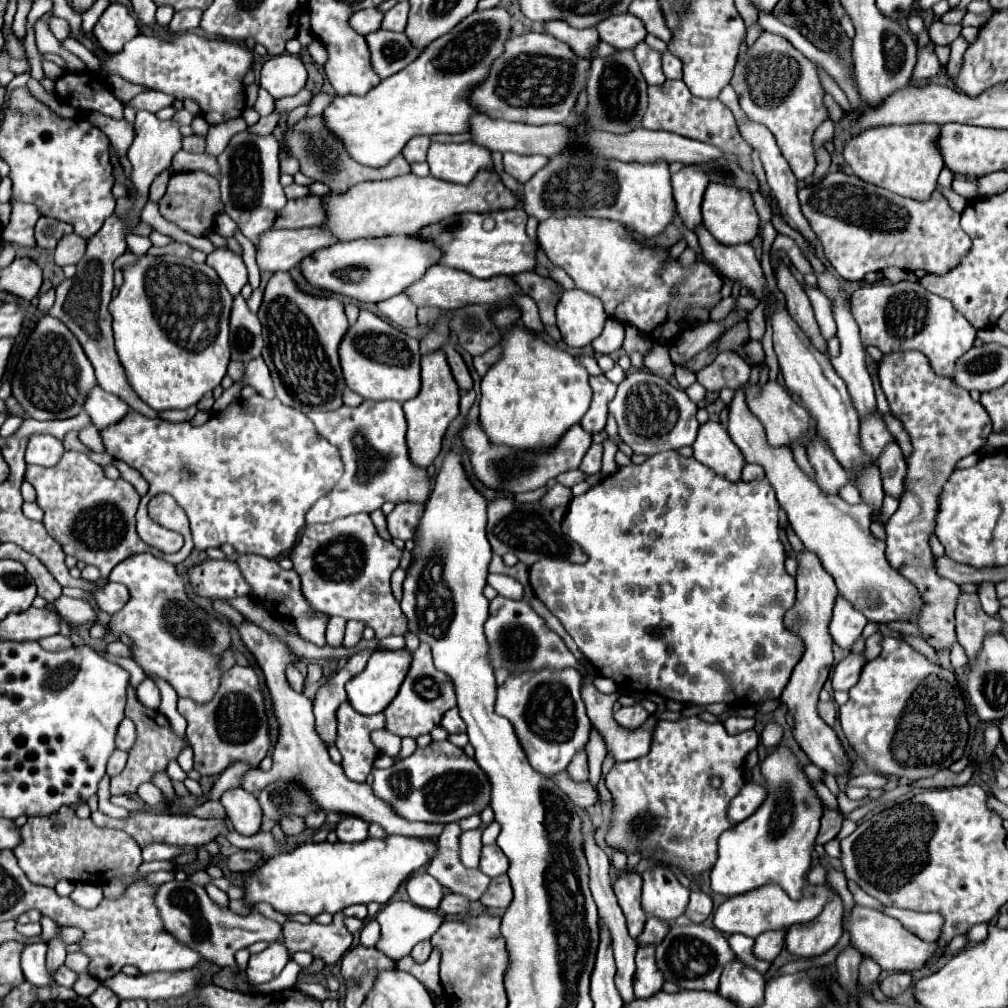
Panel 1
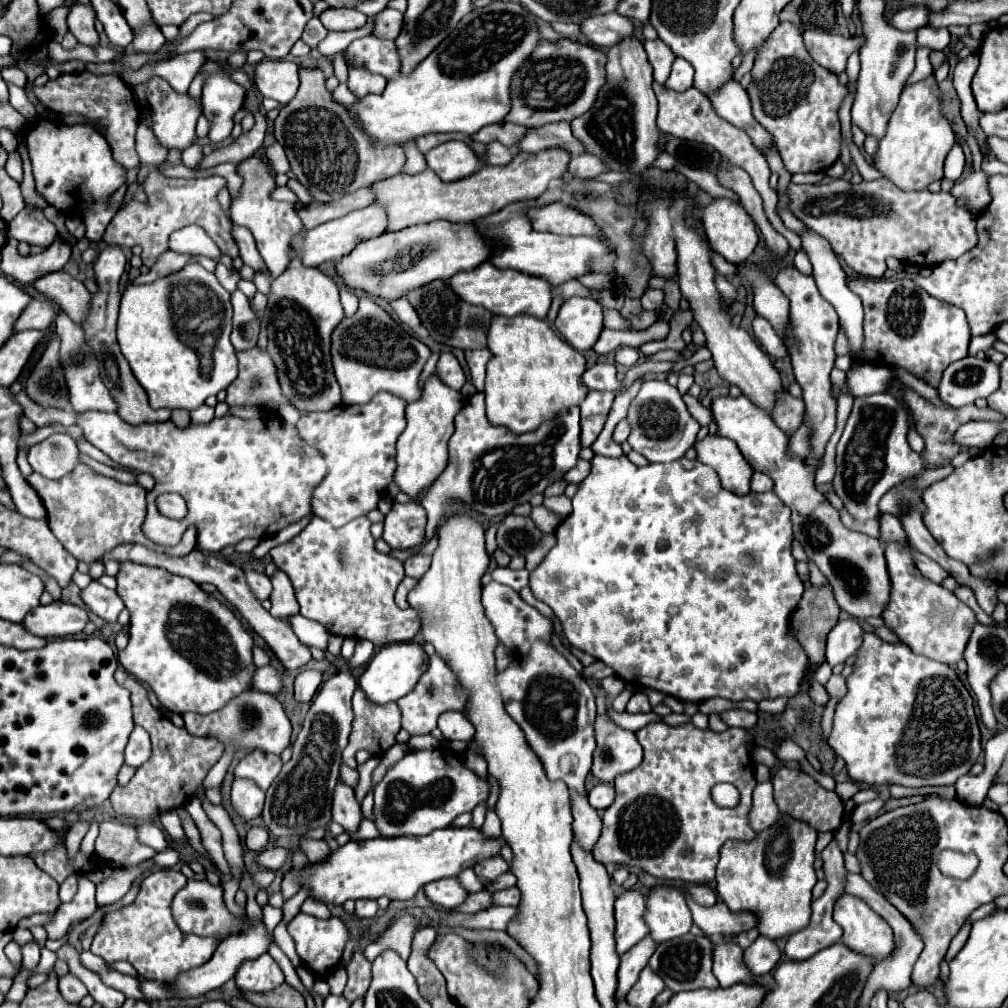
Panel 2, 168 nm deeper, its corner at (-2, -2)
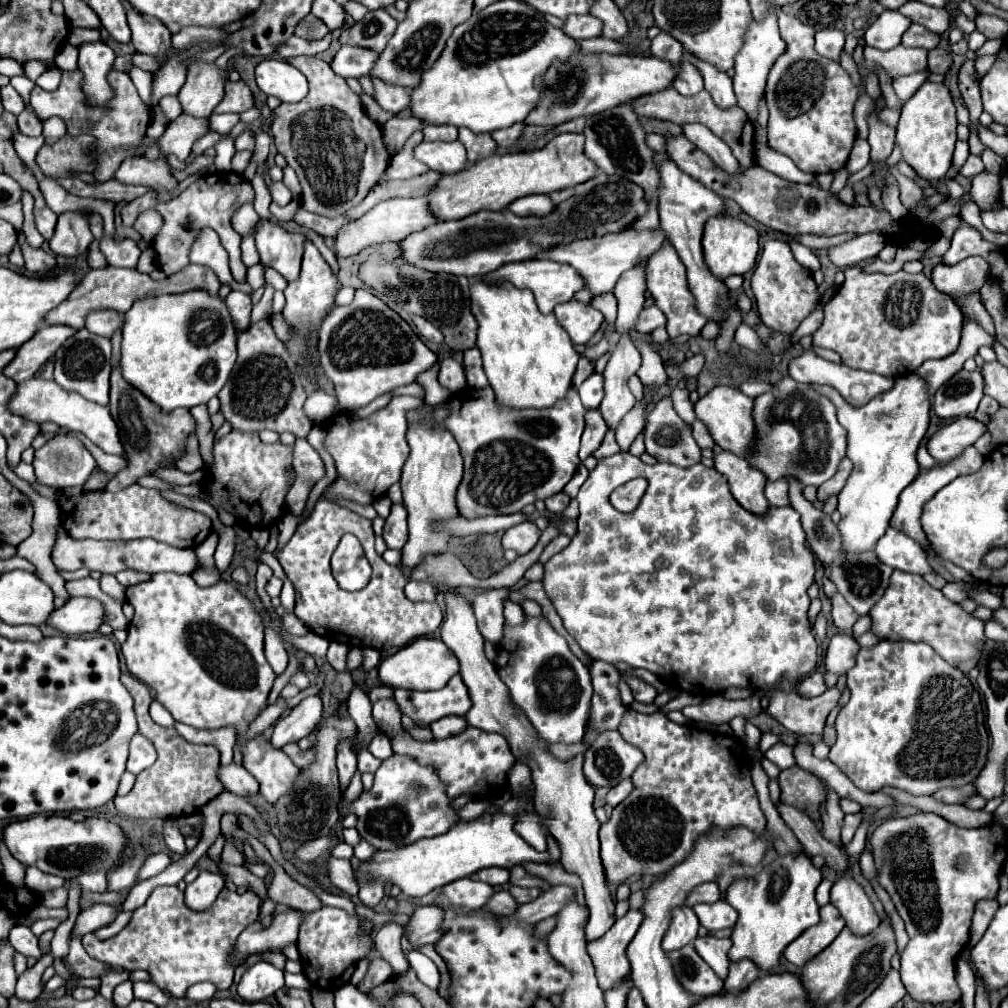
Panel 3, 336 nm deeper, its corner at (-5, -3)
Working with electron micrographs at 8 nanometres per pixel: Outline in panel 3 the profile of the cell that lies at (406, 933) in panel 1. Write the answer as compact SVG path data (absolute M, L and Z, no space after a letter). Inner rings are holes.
M410 952L408 954L408 962L416 970L420 982L424 982L428 988L434 988L434 990L438 988L438 984L440 984L440 972L438 972L436 964L428 956L424 956L420 952Z

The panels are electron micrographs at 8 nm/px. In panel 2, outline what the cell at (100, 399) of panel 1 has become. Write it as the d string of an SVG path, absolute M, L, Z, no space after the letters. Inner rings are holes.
M59 311L57 319L55 319L55 331L61 335L59 355L61 355L63 369L67 373L67 387L71 389L71 407L77 413L87 413L87 411L115 413L117 403L115 403L115 399L111 397L111 393L107 391L107 387L103 385L103 381L99 377L99 367L95 363L95 355L91 353L91 349L87 347L87 343L83 339L83 329L79 325L75 325L65 311Z

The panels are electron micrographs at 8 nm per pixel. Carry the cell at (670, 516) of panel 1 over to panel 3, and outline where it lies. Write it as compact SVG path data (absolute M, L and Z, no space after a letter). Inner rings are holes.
M618 452L614 456L608 456L606 460L598 462L598 466L590 472L588 480L582 484L578 492L580 502L580 516L578 516L578 532L572 538L570 546L552 556L546 562L546 574L544 574L544 588L550 596L552 604L556 606L560 618L564 620L564 628L578 640L580 648L592 656L600 658L604 662L616 664L626 662L634 668L646 668L660 676L662 682L666 682L670 688L688 692L688 694L722 694L722 690L738 686L738 688L750 688L758 690L762 686L776 686L780 690L792 690L794 680L810 674L816 666L816 640L810 634L808 628L808 588L814 584L814 572L816 572L816 560L812 550L806 546L806 536L800 524L800 514L794 508L770 508L768 514L756 516L748 510L744 510L734 496L730 496L730 488L726 478L716 472L714 468L706 468L704 464L694 464L690 468L678 468L674 464L644 464L638 456L632 456L630 452ZM632 478L646 478L648 490L640 502L640 506L630 512L622 514L610 504L610 494L614 488L626 484Z

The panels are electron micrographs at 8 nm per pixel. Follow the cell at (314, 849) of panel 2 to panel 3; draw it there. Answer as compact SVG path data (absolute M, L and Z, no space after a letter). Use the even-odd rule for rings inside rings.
M330 858L328 878L330 878L330 882L332 882L338 890L346 892L350 898L356 898L356 896L358 896L358 884L356 884L354 872L352 872L352 868L350 868L350 860Z

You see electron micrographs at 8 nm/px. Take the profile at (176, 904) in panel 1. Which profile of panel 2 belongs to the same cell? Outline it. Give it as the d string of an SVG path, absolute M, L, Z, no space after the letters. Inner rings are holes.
M187 881L187 885L177 891L177 895L171 903L171 911L173 911L173 919L175 919L177 927L183 933L193 933L199 937L215 937L215 939L223 941L223 939L227 939L231 935L239 935L241 931L251 927L251 919L247 915L237 917L237 915L229 913L227 905L223 901L223 889L211 885L209 881Z

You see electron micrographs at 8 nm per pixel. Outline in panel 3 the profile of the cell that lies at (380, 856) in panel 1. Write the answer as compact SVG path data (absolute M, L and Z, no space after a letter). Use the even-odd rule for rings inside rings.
M504 812L498 814L484 814L472 822L458 822L446 834L418 840L418 844L398 848L394 852L376 852L372 862L362 862L362 876L374 876L378 882L390 880L392 884L400 886L400 890L410 898L420 898L432 890L438 890L452 880L466 878L482 868L500 866L512 868L524 862L554 862L560 860L560 844L554 836L546 836L548 848L546 852L536 852L520 834L514 830L516 818Z

